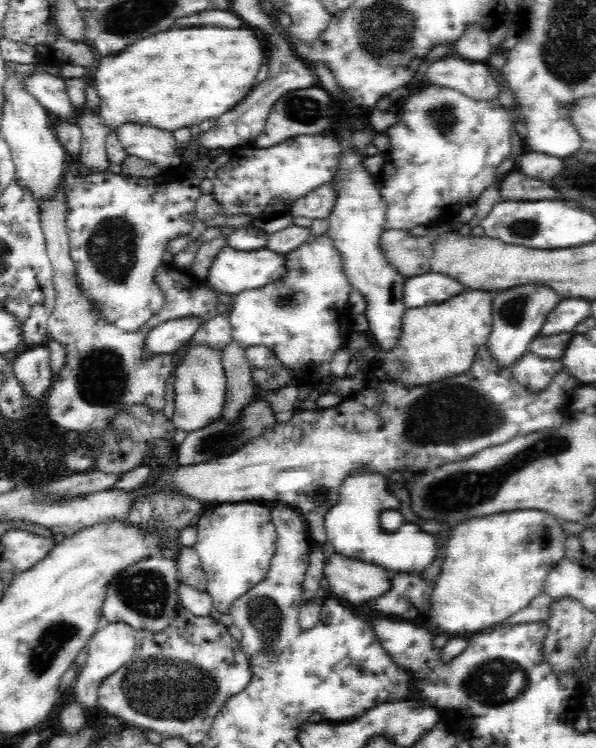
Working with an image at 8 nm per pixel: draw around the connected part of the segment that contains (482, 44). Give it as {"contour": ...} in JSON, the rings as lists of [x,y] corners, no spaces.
{"contour":[[[470,26],[454,44],[454,50],[460,59],[474,62],[486,62],[494,48],[488,43],[488,31]]]}

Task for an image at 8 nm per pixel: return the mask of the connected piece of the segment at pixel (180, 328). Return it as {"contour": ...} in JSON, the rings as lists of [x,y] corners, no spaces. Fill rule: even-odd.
{"contour":[[[196,317],[178,318],[161,323],[148,332],[143,351],[148,357],[162,354],[173,355],[180,347],[192,340],[192,336],[201,326],[202,319]]]}

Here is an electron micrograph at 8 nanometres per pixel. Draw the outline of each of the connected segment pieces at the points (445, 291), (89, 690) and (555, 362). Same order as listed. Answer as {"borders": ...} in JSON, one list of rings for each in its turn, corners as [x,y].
{"borders":[[[[428,273],[407,278],[403,289],[403,306],[406,309],[441,304],[467,288],[446,274]]],[[[125,622],[109,623],[104,628],[99,628],[88,642],[88,657],[86,664],[80,668],[78,680],[74,684],[74,702],[80,704],[82,709],[90,710],[98,706],[98,686],[104,678],[116,672],[125,662],[128,662],[135,651],[135,630]]],[[[530,352],[518,358],[511,370],[514,380],[525,386],[529,392],[540,392],[564,369],[560,359],[542,359]]]]}

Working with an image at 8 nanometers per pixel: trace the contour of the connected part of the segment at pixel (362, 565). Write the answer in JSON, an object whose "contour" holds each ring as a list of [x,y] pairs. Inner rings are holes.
{"contour":[[[336,552],[324,562],[322,572],[329,583],[328,594],[333,598],[346,598],[356,606],[382,597],[390,590],[392,576],[389,572],[372,563],[342,557]]]}

